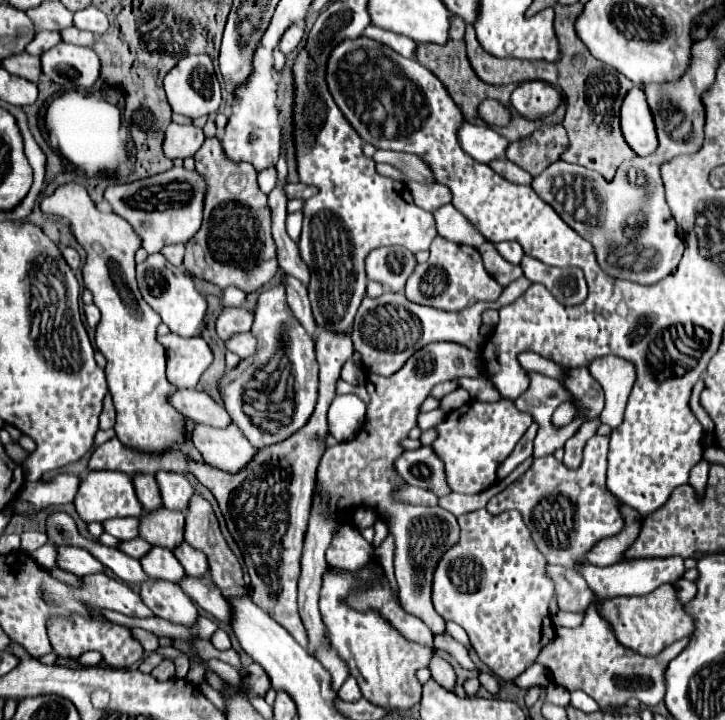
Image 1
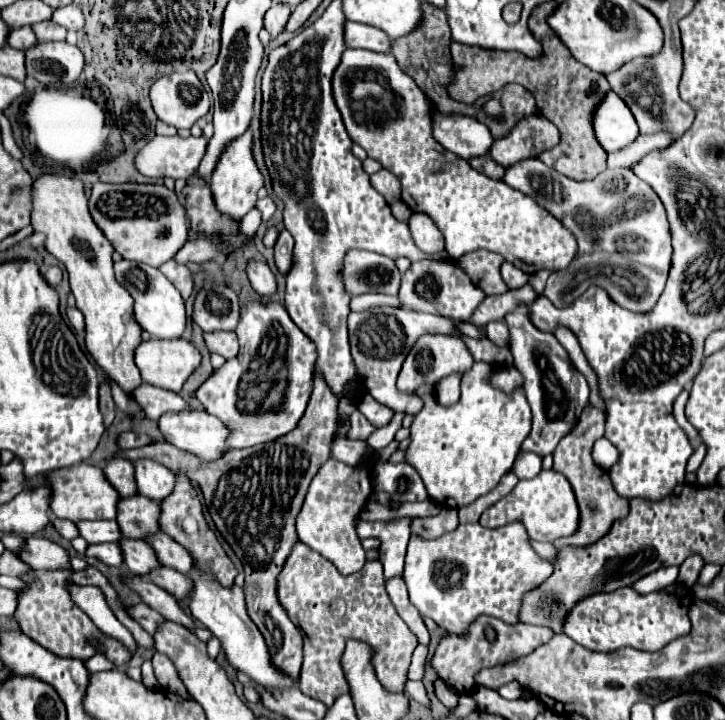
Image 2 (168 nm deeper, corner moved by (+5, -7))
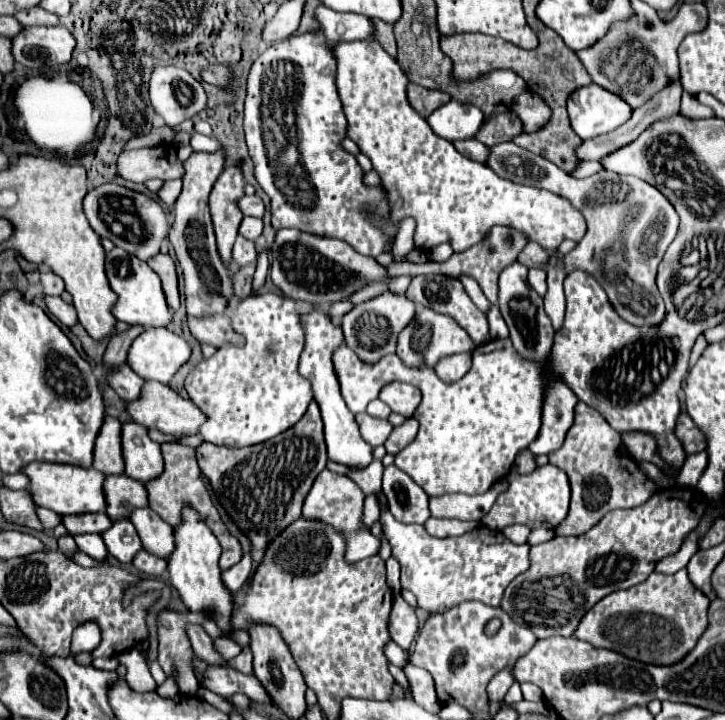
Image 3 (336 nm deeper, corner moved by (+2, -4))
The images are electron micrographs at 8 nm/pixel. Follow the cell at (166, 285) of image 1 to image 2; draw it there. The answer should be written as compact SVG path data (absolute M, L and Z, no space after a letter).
M120 260L114 264L114 274L120 286L124 286L134 298L134 318L144 332L154 338L180 338L186 328L186 306L180 292L172 282L158 270L142 262Z

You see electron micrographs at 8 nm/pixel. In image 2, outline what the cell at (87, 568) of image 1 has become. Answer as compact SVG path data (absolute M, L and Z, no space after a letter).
M28 536L22 540L18 558L34 570L70 568L68 554L62 546L58 546L46 538L36 538L36 536Z

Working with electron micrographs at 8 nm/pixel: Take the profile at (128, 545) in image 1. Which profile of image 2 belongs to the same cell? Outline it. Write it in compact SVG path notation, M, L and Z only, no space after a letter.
M90 544L84 552L86 558L98 558L108 566L122 566L122 552L120 546L114 544Z

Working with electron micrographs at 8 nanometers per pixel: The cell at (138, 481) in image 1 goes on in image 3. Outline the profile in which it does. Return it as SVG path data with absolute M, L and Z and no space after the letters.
M107 415L99 431L99 437L95 441L93 469L101 471L103 475L125 473L125 461L123 461L123 449L121 449L119 437L121 437L121 423Z

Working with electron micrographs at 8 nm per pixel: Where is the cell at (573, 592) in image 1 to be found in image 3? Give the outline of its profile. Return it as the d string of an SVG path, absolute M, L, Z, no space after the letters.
M685 569L675 575L651 573L647 581L625 591L615 591L595 603L581 619L575 637L593 647L621 651L643 663L671 665L683 659L707 629L707 607L709 597L689 581Z

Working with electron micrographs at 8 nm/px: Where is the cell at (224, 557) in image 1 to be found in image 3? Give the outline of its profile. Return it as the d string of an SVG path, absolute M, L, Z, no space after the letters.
M163 443L161 445L161 451L163 451L163 459L165 459L165 471L159 479L155 479L155 483L147 483L147 493L149 493L149 507L165 521L169 523L171 527L177 527L181 525L181 509L185 507L193 507L199 517L207 523L207 527L213 531L213 535L219 539L219 543L222 547L222 553L219 559L220 568L225 571L229 567L233 567L235 563L241 561L243 553L241 553L241 545L239 541L229 535L229 531L225 529L225 525L221 523L219 519L219 513L217 509L213 507L211 503L211 497L207 493L207 487L201 479L201 471L197 467L197 459L195 459L195 449L191 447L183 447L183 445L177 445L177 443Z

